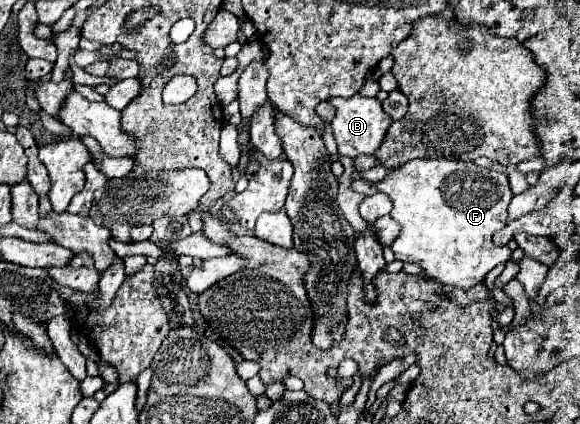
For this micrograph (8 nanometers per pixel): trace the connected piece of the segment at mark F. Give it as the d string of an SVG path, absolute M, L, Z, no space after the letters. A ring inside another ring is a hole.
M417 159L395 167L385 179L373 183L373 187L393 201L390 216L401 225L401 233L392 244L395 258L423 267L431 279L459 289L471 289L481 283L493 267L509 259L511 251L507 247L495 247L491 243L493 233L505 227L507 205L513 197L505 173L477 167L475 163L459 159Z

